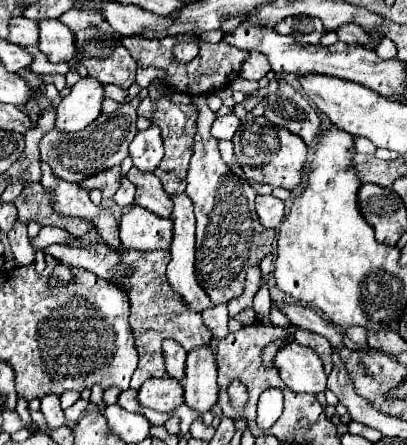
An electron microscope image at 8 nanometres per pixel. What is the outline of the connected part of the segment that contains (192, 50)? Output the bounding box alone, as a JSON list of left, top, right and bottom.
[173,41,199,63]

